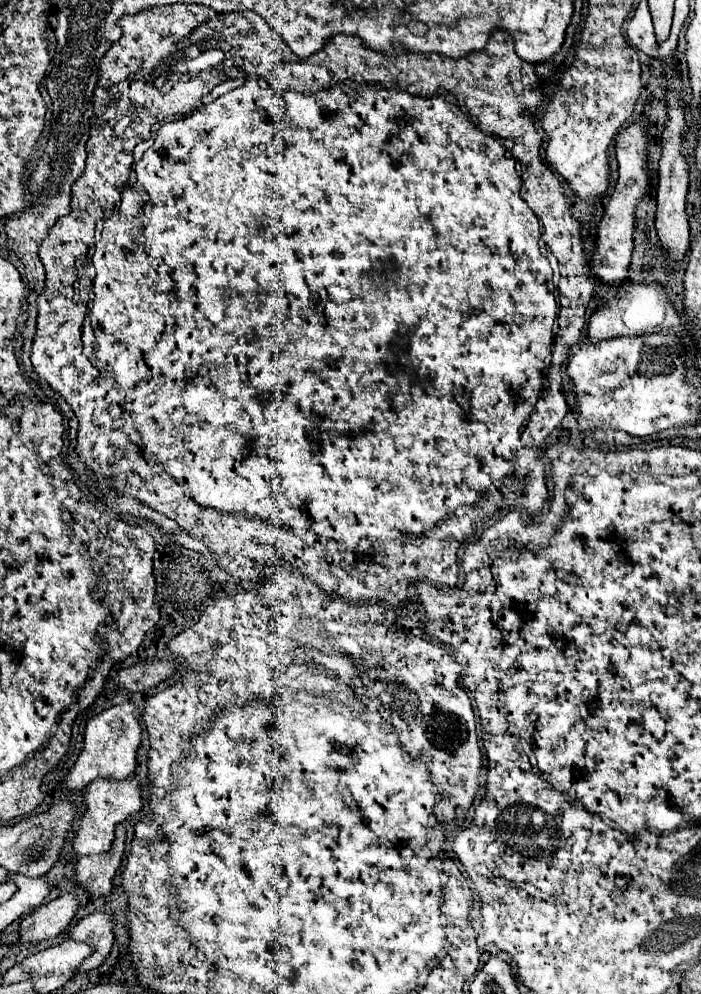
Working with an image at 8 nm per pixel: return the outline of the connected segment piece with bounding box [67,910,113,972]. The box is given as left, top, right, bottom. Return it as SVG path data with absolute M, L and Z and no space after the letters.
M99 910L99 912L85 916L79 924L75 924L69 930L67 938L93 944L93 956L89 956L89 960L85 960L85 964L81 964L81 968L77 968L77 972L89 972L93 968L101 966L105 956L111 952L111 946L113 946L111 912Z

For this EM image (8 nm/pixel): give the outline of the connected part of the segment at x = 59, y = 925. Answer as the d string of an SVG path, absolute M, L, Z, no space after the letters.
M63 894L57 900L35 908L19 922L19 942L37 944L41 940L55 938L71 922L77 906L79 904L73 894Z

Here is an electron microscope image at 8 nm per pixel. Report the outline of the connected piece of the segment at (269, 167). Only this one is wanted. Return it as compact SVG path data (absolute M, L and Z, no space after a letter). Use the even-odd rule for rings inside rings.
M167 4L167 6L157 6L157 8L151 8L151 10L145 10L145 12L137 12L137 14L133 14L133 16L123 16L123 18L121 18L121 20L119 20L119 26L121 26L121 30L123 30L123 36L121 36L121 38L119 38L119 40L117 40L117 42L115 42L115 44L113 44L113 46L111 46L111 48L109 48L109 50L107 50L107 54L105 54L105 56L103 56L103 62L101 62L101 66L99 66L99 82L97 82L97 87L96 87L96 89L95 89L95 91L94 91L94 96L93 96L93 104L97 104L97 100L99 100L99 101L101 101L101 100L102 100L102 104L101 104L101 108L95 108L95 110L93 110L93 116L91 116L91 120L89 120L89 126L91 126L91 134L89 134L89 140L87 140L87 168L85 168L85 172L83 172L83 176L81 176L81 178L79 178L79 180L77 180L77 182L75 182L75 184L73 184L73 200L71 200L71 214L69 214L69 216L65 216L65 218L61 218L61 220L57 220L57 224L55 224L55 226L53 226L53 228L51 228L51 230L49 230L49 236L47 236L47 238L45 238L45 240L43 240L43 244L41 244L41 250L39 250L39 256L41 256L41 262L43 262L43 266L45 266L45 272L47 272L47 280L45 280L45 290L43 290L43 292L41 292L41 296L37 296L37 304L39 304L39 316L37 316L37 332L35 332L35 338L33 338L33 348L31 348L31 362L33 362L33 370L35 370L35 372L37 372L37 374L39 374L39 376L41 376L41 378L43 378L43 380L45 380L45 382L47 382L47 384L49 384L49 386L51 386L51 388L53 388L53 390L55 390L55 392L59 392L59 394L61 394L61 396L63 396L63 398L65 398L65 402L67 402L67 404L69 404L69 406L71 406L71 410L73 410L73 412L75 412L75 416L77 416L77 420L79 420L79 434L77 434L77 448L75 448L75 454L77 454L77 458L79 458L79 462L83 462L83 464L85 464L85 468L87 468L87 474L89 474L89 476L93 476L93 478L95 478L95 482L97 482L97 486L99 486L99 488L101 488L101 490L103 490L103 492L105 492L105 494L107 494L107 492L111 492L111 490L115 490L115 492L119 492L119 494L127 494L127 496L133 496L133 498L137 498L137 500L139 500L139 502L143 502L143 504L147 504L147 506L149 506L149 508L153 508L153 510L157 510L157 512L161 512L161 514L165 514L165 516L169 516L169 518L171 518L171 520L173 520L173 522L177 522L177 524L179 524L179 526L181 526L181 528L185 528L185 530L187 530L187 532L189 532L189 534L191 534L191 536L193 536L193 538L197 538L197 540L203 540L203 541L204 541L204 542L205 542L205 544L207 544L207 545L208 545L208 547L209 547L209 549L210 549L210 550L211 550L211 552L212 552L212 556L213 556L213 558L214 558L214 559L215 559L215 560L217 560L217 564L219 564L219 566L221 566L221 568L223 568L223 570L225 570L225 572L229 572L229 574L231 574L231 576L235 576L235 578L239 578L239 580L241 580L241 576L245 576L245 580L261 580L261 568L265 568L265 564L279 564L279 566L277 566L277 568L281 568L281 574L285 574L285 576L287 576L287 578L293 578L293 582L297 582L297 580L295 580L295 578L301 578L301 584L303 584L303 578L305 578L305 582L311 582L311 584L319 584L319 588L321 588L321 590L323 590L323 592L327 592L327 594L329 594L329 600L325 600L325 604L321 604L321 612L317 612L317 620L321 620L321 632L325 632L325 636L329 636L329 632L333 632L333 628L345 628L345 632L353 632L353 628L351 628L351 624L349 624L349 612L353 612L353 608L345 608L345 606L346 606L346 605L347 605L347 606L348 606L348 607L349 607L349 604L345 604L345 605L344 605L344 603L345 603L345 602L359 602L359 601L371 601L371 602L379 602L379 603L382 603L382 602L385 602L385 604L388 604L388 605L389 605L389 606L392 606L392 607L395 607L395 606L397 606L397 604L401 604L401 602L405 602L405 600L407 600L407 598L409 598L409 592L411 592L411 588L413 588L413 586L415 586L415 584L419 584L419 582L427 582L427 584L431 584L431 586L435 586L435 588L445 588L445 586L447 586L447 588L455 588L455 586L457 586L457 552L459 552L459 550L461 550L461 548L463 548L463 546L465 546L465 544L469 544L469 542L471 542L471 540L475 540L475 538L477 538L477 532L479 532L479 530L481 530L481 528L485 528L485 526L487 526L487 520L489 520L489 516L487 516L487 518L483 518L483 516L479 516L479 518L475 518L475 508L467 508L467 510L465 510L465 508L463 508L463 506L473 506L473 504L475 504L475 502L477 502L477 500L479 500L479 498L481 498L481 496L483 496L483 504L485 504L485 506L487 506L487 510L493 510L493 508L491 508L491 506L495 506L495 508L499 508L499 506L501 506L501 508L511 508L511 510L513 510L513 508L541 508L541 510L543 510L543 507L544 507L544 506L541 506L541 504L545 504L545 500L547 500L547 488L545 488L545 480L543 480L543 476L541 476L541 478L539 478L539 476L537 476L537 472L533 472L533 470L531 470L531 472L529 472L529 468L527 468L527 472L525 472L525 468L523 468L523 472L521 472L521 486L517 486L517 482L519 482L519 480L517 480L517 478L515 478L515 494L513 494L513 490L511 490L511 498L505 498L505 494L503 494L503 502L497 502L497 500L495 500L495 494L493 494L493 496L491 496L491 494L487 494L487 492L489 492L489 488L491 488L491 484L497 484L497 482L503 482L503 480L505 480L505 478L507 478L507 476L509 476L509 474L513 474L513 468L515 468L515 454L517 454L517 450L519 450L519 446L521 446L521 442L519 442L519 438L521 438L521 434L522 434L522 431L523 431L523 430L524 430L524 428L525 428L525 426L526 426L526 425L527 425L527 423L528 423L528 421L529 421L529 419L530 419L530 417L529 417L529 414L531 414L531 412L533 412L533 406L535 406L535 402L537 402L537 400L539 400L539 390L541 390L541 388L543 388L543 380L545 380L545 370L547 370L547 366L545 366L545 358L549 358L549 356L551 356L551 350L552 350L552 361L551 361L551 365L550 365L550 367L549 367L549 369L548 369L548 374L547 374L547 376L549 376L549 370L553 370L553 368L559 368L559 376L561 376L561 377L568 377L568 378L567 378L567 396L566 396L566 395L565 395L565 394L564 394L564 393L563 393L563 396L565 396L565 400L567 400L567 406L569 406L569 410L568 410L568 412L567 412L567 414L566 414L566 416L565 416L565 417L564 417L564 418L563 418L563 420L562 420L562 422L561 422L561 424L560 424L560 425L559 425L559 426L563 426L563 424L565 424L565 423L564 423L564 422L570 422L570 424L571 424L571 428L575 428L575 426L577 426L577 428L578 428L578 429L579 429L579 427L578 427L578 422L577 422L577 418L578 418L578 417L579 417L579 414L577 414L577 402L575 402L575 396L573 396L573 394L571 394L571 392L569 392L569 386L571 386L571 379L570 379L570 378L569 378L569 376L568 376L568 374L567 374L567 372L566 372L566 368L567 368L567 364L568 364L568 361L569 361L569 356L570 356L570 349L571 349L571 346L573 346L573 344L577 344L577 343L578 343L578 342L579 342L579 341L580 341L580 339L581 339L581 338L582 338L582 337L584 337L584 336L582 336L582 331L583 331L583 333L584 333L584 328L585 328L585 326L586 326L586 323L587 323L587 322L586 322L586 317L585 317L585 316L586 316L586 311L587 311L587 308L588 308L588 304L587 304L587 302L589 302L589 300L591 300L591 296L593 296L593 286L595 286L595 280L593 280L593 278L591 278L591 276L589 276L589 264L587 264L587 260L585 260L585 256L583 256L583 252L585 252L585 250L583 250L583 240L581 240L581 234L579 234L579 222L577 222L577 220L573 220L573 218L571 218L571 212L569 212L569 206L567 206L567 202L565 202L565 196L563 196L563 186L561 186L561 180L559 180L559 178L557 178L557 176L555 176L555 172L553 172L553 170L549 170L549 166L543 166L543 162L541 162L541 156L539 156L539 150L541 150L541 136L539 136L539 134L538 134L538 133L537 133L537 130L536 130L536 129L535 129L535 127L534 127L534 126L533 126L533 120L531 120L531 118L529 118L529 116L525 116L525 114L527 114L527 112L533 112L533 110L535 110L535 108L537 108L537 104L539 104L539 102L541 102L541 88L539 88L539 82L541 82L541 80L543 80L543 79L544 79L544 78L545 78L545 77L546 77L546 76L547 76L547 75L549 75L549 74L550 74L550 73L551 73L551 72L552 72L552 71L553 71L553 70L554 70L554 69L555 69L555 68L559 68L559 66L561 66L561 64L557 64L557 66L553 66L553 64L551 64L551 63L538 63L538 64L529 64L529 62L523 62L523 60L521 60L521 58L519 58L519 56L517 56L517 54L515 54L515 48L513 48L513 38L511 38L511 36L509 36L509 32L501 32L501 30L497 30L497 32L493 32L493 36L489 36L489 44L487 44L487 46L485 46L485 48L483 48L483 50L481 50L481 52L471 52L471 54L469 54L469 56L463 56L463 58L457 58L457 60L451 60L451 58L445 58L445 56L441 56L441 54L415 54L415 52L407 52L407 50L403 50L403 48L401 48L401 46L399 46L399 44L397 44L397 42L395 42L395 44L393 44L393 48L395 48L395 50L397 50L397 54L395 54L395 56L391 56L391 54L385 54L385 52L375 52L375 50L369 50L369 48L365 48L365 46L363 46L363 42L362 42L362 40L361 40L361 38L357 38L357 36L352 36L352 35L345 35L345 34L335 34L335 36L331 36L331 38L329 38L329 40L327 40L327 46L325 46L325 47L324 47L324 48L323 48L323 50L319 50L319 42L321 42L321 40L325 40L325 36L327 36L327 32L321 32L321 34L311 34L311 32L309 32L309 36L307 36L307 38L305 38L305 40L303 40L303 42L301 42L301 44L287 44L287 42L285 42L285 40L283 40L283 36L281 36L281 34L279 34L279 32L277 32L277 30L273 30L273 28L271 28L271 24L269 24L269 22L267 22L267 23L268 23L268 28L267 28L267 26L265 26L265 21L267 21L267 20L263 20L263 18L261 18L261 16L259 16L259 14L255 14L255 12L249 12L249 10L245 10L245 12L229 12L229 14L219 14L219 12L215 12L215 10L211 10L211 8L205 8L205 6L197 6L197 4ZM191 46L197 46L197 48L199 48L199 50L201 50L201 52L203 52L203 50L211 50L211 48L223 48L223 54L221 54L221 50L211 50L211 54L209 54L209 52L203 52L203 54L201 54L201 56L191 56L191 58L185 58L185 52L187 52L187 48L191 48ZM535 66L539 66L539 68L543 68L543 72L541 72L541 76L539 76L539 74L537 74L537 68L535 68ZM349 78L363 78L363 80L365 80L365 82L367 82L367 84L371 84L371 86L367 86L367 84L357 84L357 82L345 82L345 84L339 84L339 82L343 82L343 80L349 80ZM439 90L443 90L443 92L449 92L449 94L453 94L453 96L455 96L455 98L457 98L457 102L459 102L459 106L461 106L461 108L465 108L465 106L467 106L467 112L468 112L468 114L469 114L469 116L470 116L470 117L471 117L471 119L472 119L472 120L473 120L473 121L475 121L475 123L473 123L473 122L471 122L471 120L469 120L469 118L467 118L467 116L465 116L465 114L463 114L463 112L461 112L461 110L459 110L459 106L457 106L457 104L453 104L453 102L447 102L447 100L445 100L445 98L443 98L443 96L431 96L431 94L437 94L437 92L439 92ZM163 119L164 119L164 121L168 121L168 122L165 122L165 123L164 123L164 125L163 125L163 128L161 128L161 130L159 130L159 132L157 132L157 138L155 138L155 142L153 142L153 146L151 146L151 148L149 148L149 150L145 150L145 154L143 154L143 158L141 158L141 162L139 162L139 164L137 164L137 166L135 166L135 172L137 172L137 182L135 182L135 184L129 184L129 186L125 186L125 190L123 190L123 194L119 194L119 190L117 190L117 188L121 188L121 186L123 186L123 184L125 184L125 182L127 182L127 178L129 178L129 174L131 174L131 166L133 166L133 156L131 156L131 154L133 154L133 148L135 148L135 146L137 146L137 144L139 144L139 142L143 142L143 140L147 140L147 138L151 138L151 128L153 128L153 124L155 124L155 122L157 122L157 120L163 120ZM493 136L497 136L497 138L499 138L499 140L507 140L507 138L511 138L511 140L513 140L513 147L512 147L512 149L511 149L511 151L510 151L510 152L511 152L511 154L512 154L512 157L513 157L513 158L515 158L515 160L517 160L517 162L519 162L519 164L521 164L521 176L519 176L519 172L517 172L517 166L515 166L515 160L513 160L513 158L509 158L509 156L507 156L507 150L505 150L505 148L503 148L503 144L501 144L501 142L499 142L499 140L495 140L495 138L493 138ZM120 201L121 201L121 206L119 206L119 214L113 214L113 216L111 216L111 218L109 218L109 222L105 222L105 228L103 228L103 234L101 234L101 242L99 242L99 244L97 244L97 248L95 248L95 254L93 254L93 266L95 266L95 270L97 270L97 274L95 274L95 280L93 280L93 295L92 295L92 299L91 299L91 302L89 302L89 314L91 314L91 324L92 324L92 327L93 327L93 334L95 334L95 346L94 346L94 352L93 352L93 355L92 355L92 358L89 358L89 356L88 356L88 355L87 355L87 352L83 352L83 340L81 340L81 334L83 334L83 318L85 318L85 312L87 312L87 306L85 306L85 304L82 304L82 303L80 303L80 302L78 302L78 303L75 303L75 302L73 302L73 296L75 296L75 288L73 288L73 282L75 282L75 280L78 280L78 277L77 277L77 274L75 274L75 260L77 260L77 256L83 256L83 254L87 254L87 250L89 250L89 246L91 246L91 244L93 244L93 242L95 242L95 224L97 224L97 222L99 222L99 220L101 220L101 218L105 218L105 212L107 212L107 210L111 210L111 208L113 208L113 206L115 206L115 205L116 205L116 206L118 206L118 205L119 205L119 202L120 202Z

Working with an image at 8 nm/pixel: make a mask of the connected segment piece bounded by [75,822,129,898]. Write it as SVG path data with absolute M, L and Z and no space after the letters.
M123 822L115 830L113 846L107 854L99 856L81 856L75 864L77 886L89 894L89 898L107 896L113 888L113 876L121 864L121 856L125 850L125 828L129 822Z

